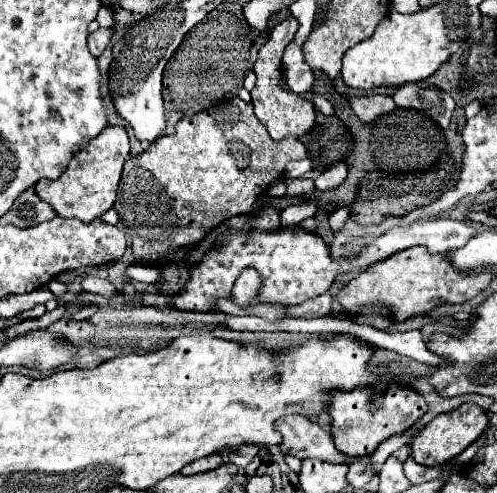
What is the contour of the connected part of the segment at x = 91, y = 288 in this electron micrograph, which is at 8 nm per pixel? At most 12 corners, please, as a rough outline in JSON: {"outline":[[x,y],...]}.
{"outline":[[98,276],[82,278],[86,292],[112,296],[116,288]]}

